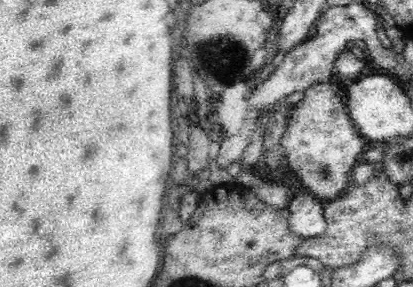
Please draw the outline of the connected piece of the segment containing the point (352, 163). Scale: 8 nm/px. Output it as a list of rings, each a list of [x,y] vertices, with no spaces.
[[[336,82],[310,86],[298,102],[298,110],[288,122],[290,128],[286,128],[282,138],[282,146],[286,148],[286,168],[290,168],[288,172],[304,184],[306,192],[322,202],[330,202],[352,186],[352,170],[360,164],[366,146],[360,132],[354,130],[354,124],[350,122],[338,88]]]

